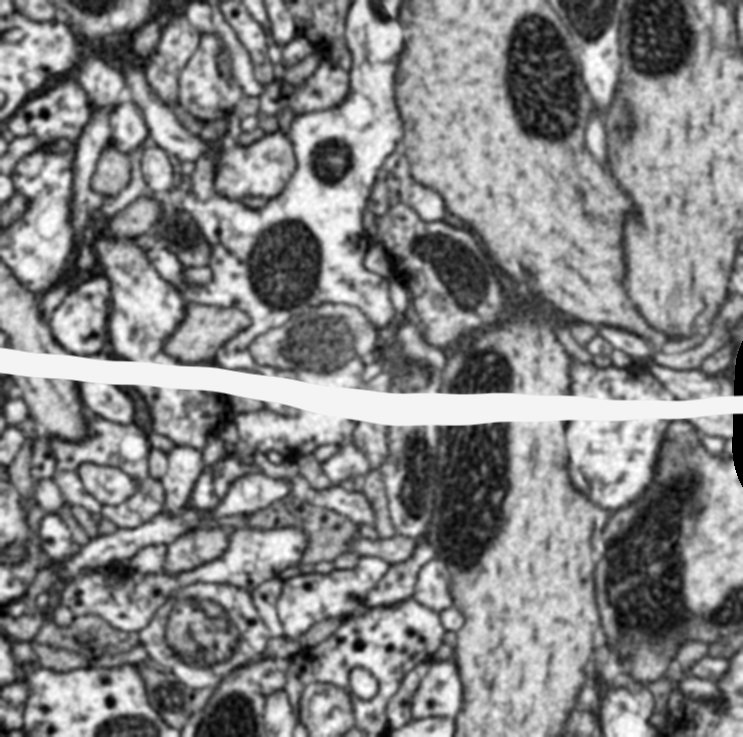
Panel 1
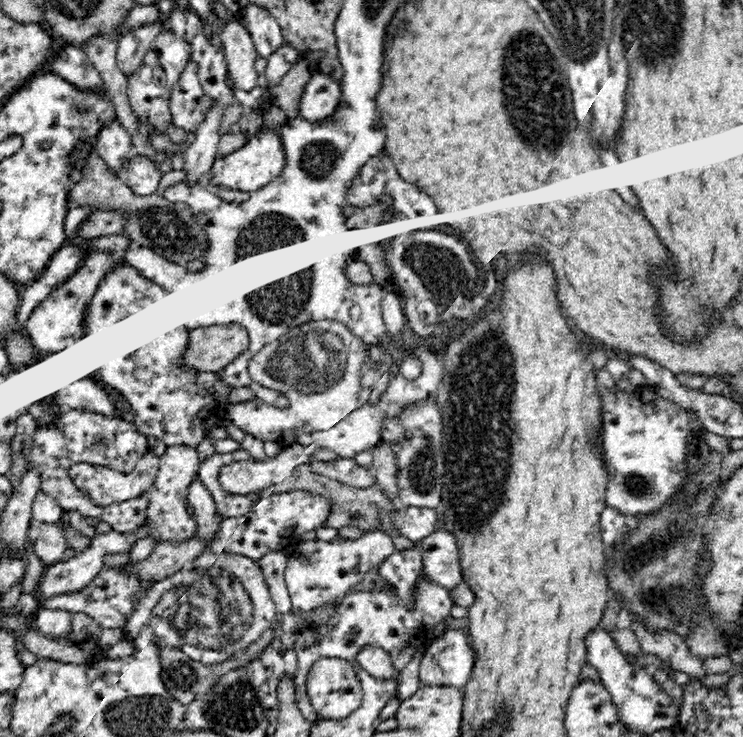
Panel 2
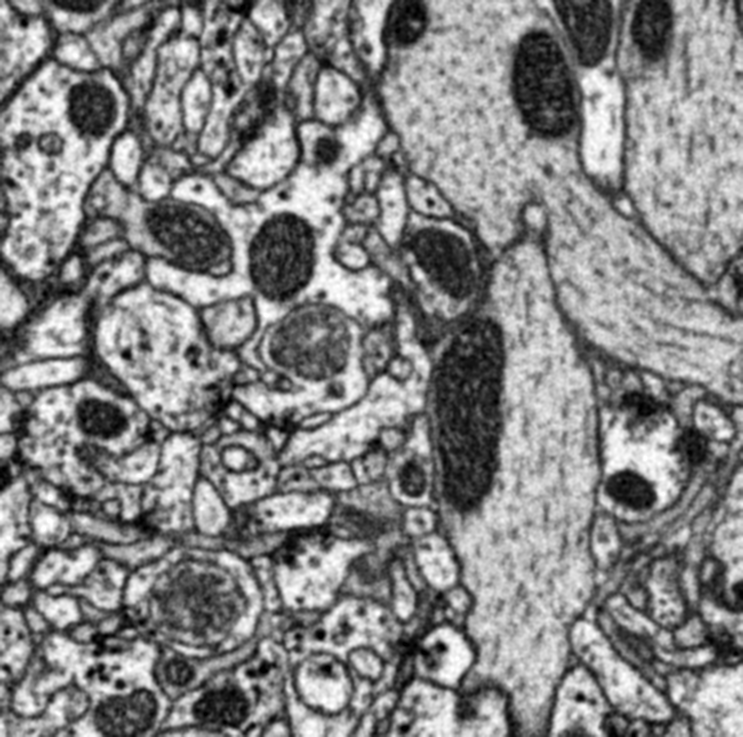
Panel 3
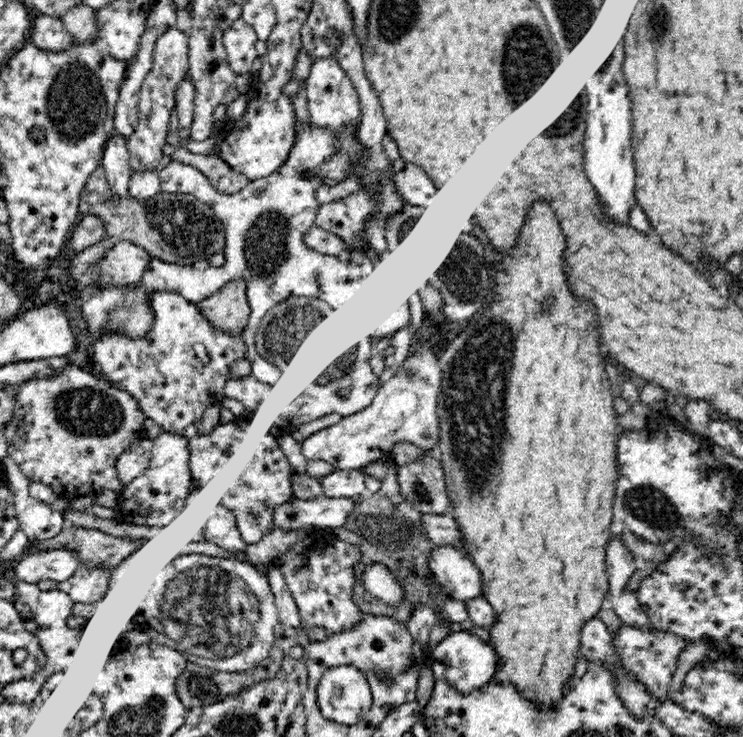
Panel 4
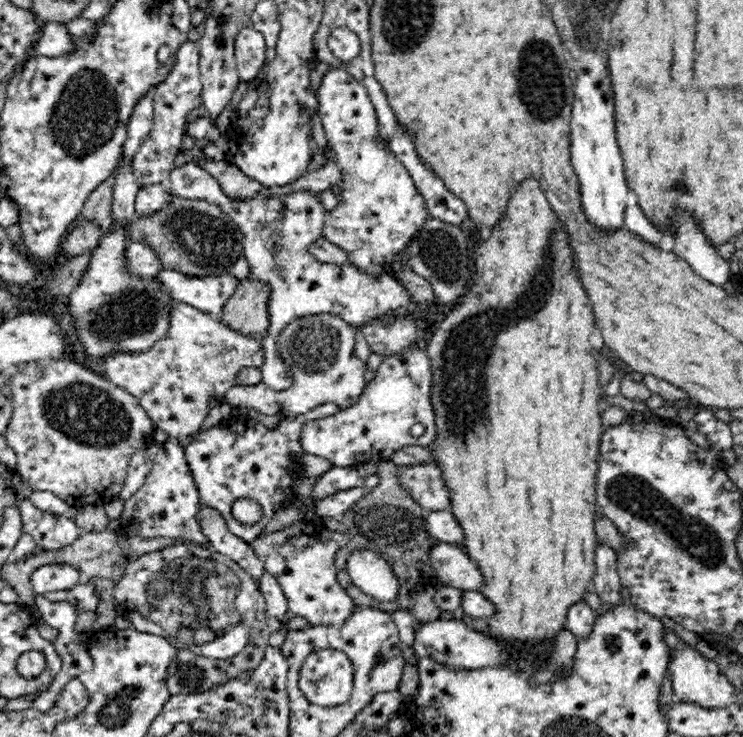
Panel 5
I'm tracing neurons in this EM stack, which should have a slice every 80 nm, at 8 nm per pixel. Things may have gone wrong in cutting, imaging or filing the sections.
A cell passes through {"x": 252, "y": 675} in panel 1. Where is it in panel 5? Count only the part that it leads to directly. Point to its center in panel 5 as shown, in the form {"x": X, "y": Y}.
{"x": 258, "y": 706}

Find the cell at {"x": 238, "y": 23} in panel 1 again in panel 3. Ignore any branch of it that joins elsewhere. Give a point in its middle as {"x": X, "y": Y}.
{"x": 248, "y": 47}

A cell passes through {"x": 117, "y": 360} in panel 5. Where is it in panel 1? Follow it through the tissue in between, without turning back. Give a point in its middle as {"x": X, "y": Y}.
{"x": 146, "y": 308}

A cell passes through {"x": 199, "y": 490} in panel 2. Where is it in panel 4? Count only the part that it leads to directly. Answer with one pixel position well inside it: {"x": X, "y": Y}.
{"x": 220, "y": 526}

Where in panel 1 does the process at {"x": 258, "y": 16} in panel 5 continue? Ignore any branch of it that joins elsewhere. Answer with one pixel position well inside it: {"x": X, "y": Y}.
{"x": 283, "y": 24}

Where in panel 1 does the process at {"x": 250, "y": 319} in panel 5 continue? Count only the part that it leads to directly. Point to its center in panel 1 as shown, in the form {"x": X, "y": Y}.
{"x": 205, "y": 328}

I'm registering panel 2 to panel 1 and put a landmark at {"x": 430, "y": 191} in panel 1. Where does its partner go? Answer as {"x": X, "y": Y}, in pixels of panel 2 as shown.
{"x": 418, "y": 193}

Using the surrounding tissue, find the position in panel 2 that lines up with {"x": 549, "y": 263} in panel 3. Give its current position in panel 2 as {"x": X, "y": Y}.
{"x": 558, "y": 259}

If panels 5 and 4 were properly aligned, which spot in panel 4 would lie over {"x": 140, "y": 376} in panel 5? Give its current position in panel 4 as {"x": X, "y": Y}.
{"x": 135, "y": 372}

